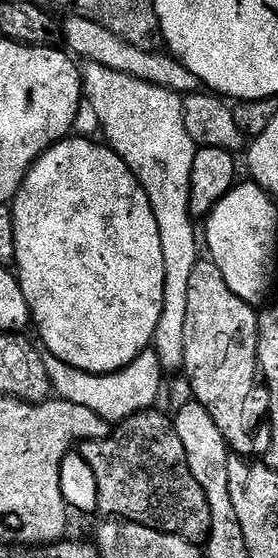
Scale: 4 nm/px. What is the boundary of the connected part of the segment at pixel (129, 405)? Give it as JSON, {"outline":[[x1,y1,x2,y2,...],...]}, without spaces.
{"outline":[[149,348,126,368,111,374,86,373,75,369,52,354,44,355,46,370,49,372,54,393,64,401,81,404,97,412,99,416,112,424,121,424,143,410,152,409,160,392,165,371,153,348]]}

